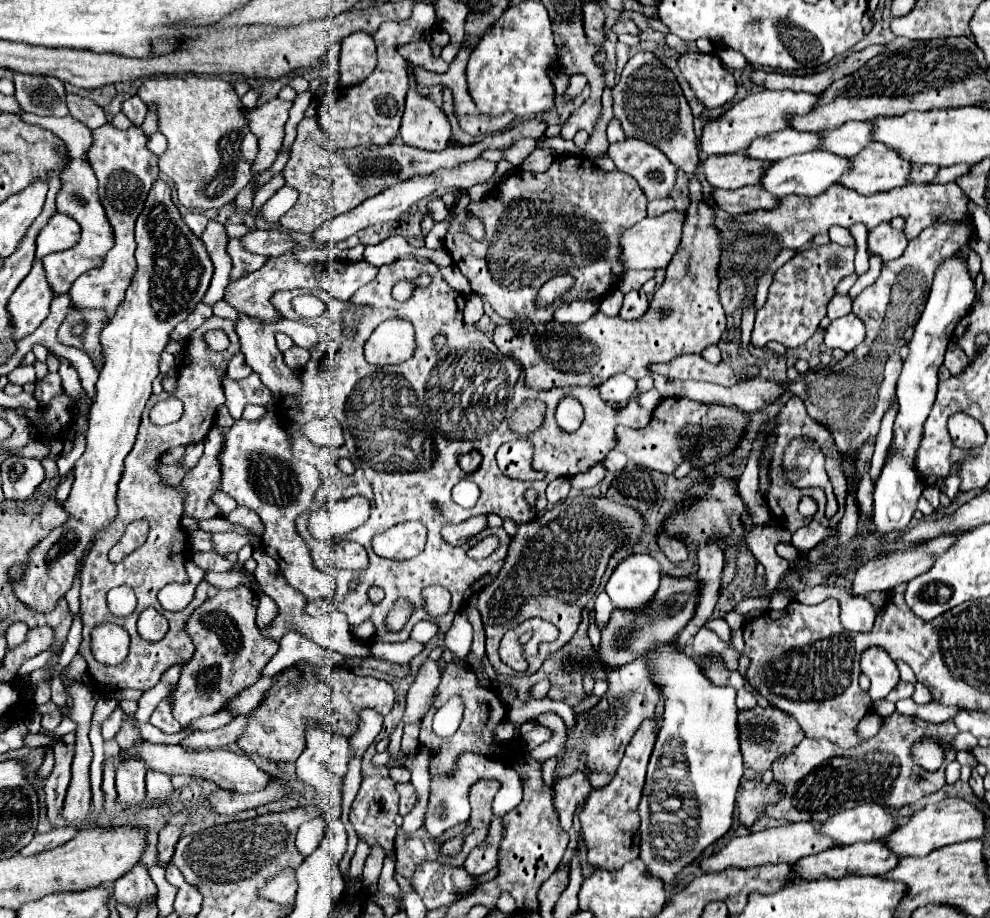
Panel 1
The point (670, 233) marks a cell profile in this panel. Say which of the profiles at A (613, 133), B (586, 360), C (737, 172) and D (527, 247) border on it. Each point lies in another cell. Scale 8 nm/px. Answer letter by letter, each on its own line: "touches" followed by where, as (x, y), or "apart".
A: apart
B: touches (680, 241)
C: apart
D: touches (619, 242)

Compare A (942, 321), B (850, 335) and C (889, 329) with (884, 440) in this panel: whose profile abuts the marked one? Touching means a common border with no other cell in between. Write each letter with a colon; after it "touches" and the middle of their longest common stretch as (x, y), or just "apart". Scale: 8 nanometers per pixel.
A: touches (891, 439)
B: apart
C: touches (883, 416)

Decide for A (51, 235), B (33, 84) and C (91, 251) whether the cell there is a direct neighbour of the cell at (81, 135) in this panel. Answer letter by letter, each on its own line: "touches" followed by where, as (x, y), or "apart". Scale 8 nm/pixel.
A: apart
B: touches (45, 115)
C: touches (78, 158)

